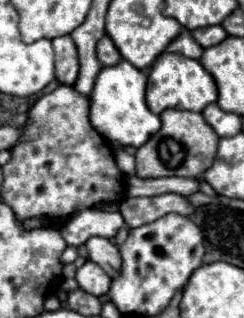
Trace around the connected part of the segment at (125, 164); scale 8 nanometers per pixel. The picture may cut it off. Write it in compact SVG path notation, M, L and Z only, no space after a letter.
M118 150L116 152L116 164L118 164L118 168L126 176L132 176L134 174L134 156L130 156L126 150Z

